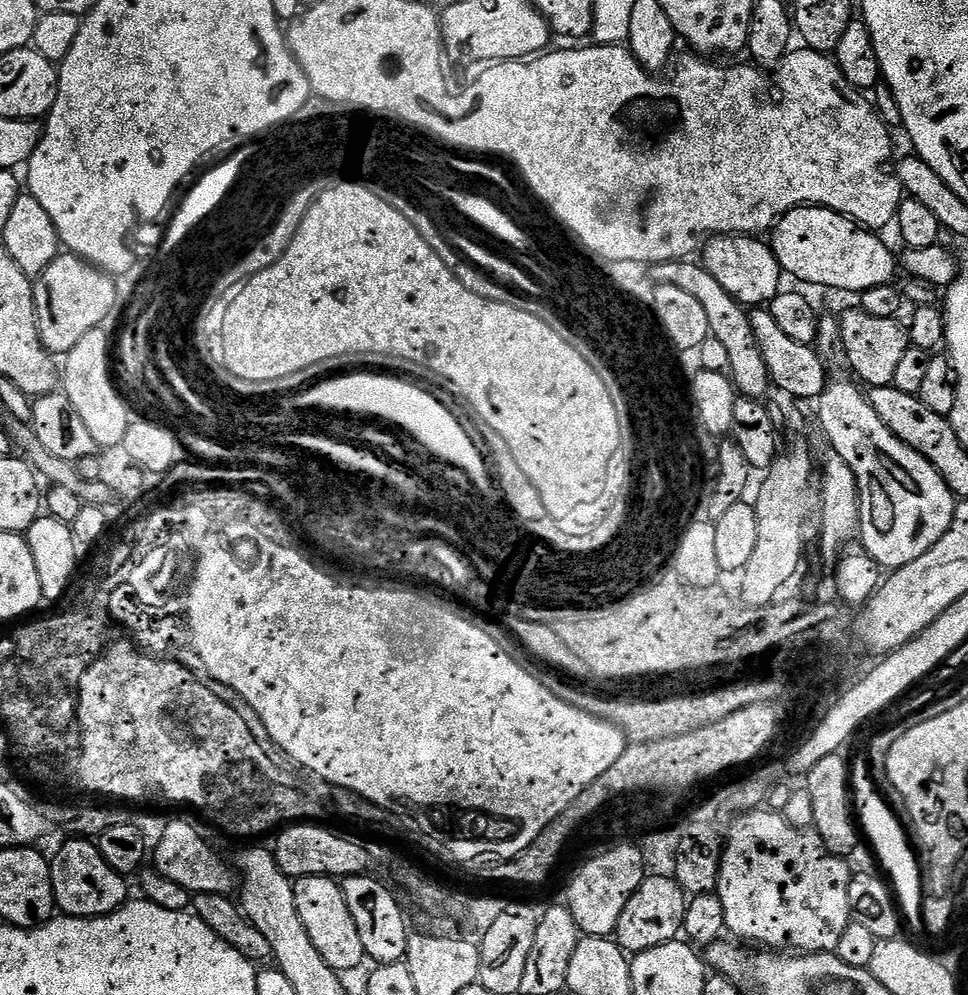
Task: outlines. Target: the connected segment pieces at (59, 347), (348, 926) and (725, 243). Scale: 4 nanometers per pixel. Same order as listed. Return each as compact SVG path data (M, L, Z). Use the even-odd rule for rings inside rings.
M75 254L50 262L50 266L42 273L42 281L48 291L48 312L52 315L54 330L46 328L41 331L41 339L49 353L67 355L87 332L105 323L100 319L100 312L108 308L108 296L112 296L112 292L108 292L110 279L112 276L109 273L97 271L87 260L81 260Z
M301 876L295 881L294 887L297 916L302 918L302 926L306 928L310 942L314 944L318 954L322 954L324 961L341 974L347 974L351 968L365 963L362 938L358 938L358 926L354 926L343 887L330 876Z
M717 234L703 245L704 260L702 267L710 273L740 304L745 306L764 306L767 305L777 292L781 291L780 276L782 269L776 256L773 254L771 247L764 244L763 239L756 236L741 236L739 234Z

